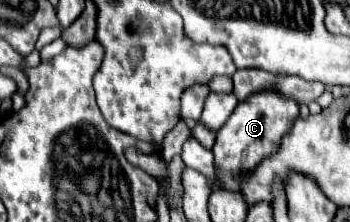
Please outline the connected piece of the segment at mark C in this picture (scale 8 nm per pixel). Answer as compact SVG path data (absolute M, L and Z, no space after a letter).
M275 89L257 91L249 99L241 101L227 119L225 127L217 131L217 141L213 145L221 187L227 187L229 191L239 191L239 187L231 183L231 171L251 171L251 167L257 167L265 159L265 155L271 155L271 151L279 147L279 139L283 139L283 135L291 129L291 123L297 115L299 103L295 99L283 97Z

